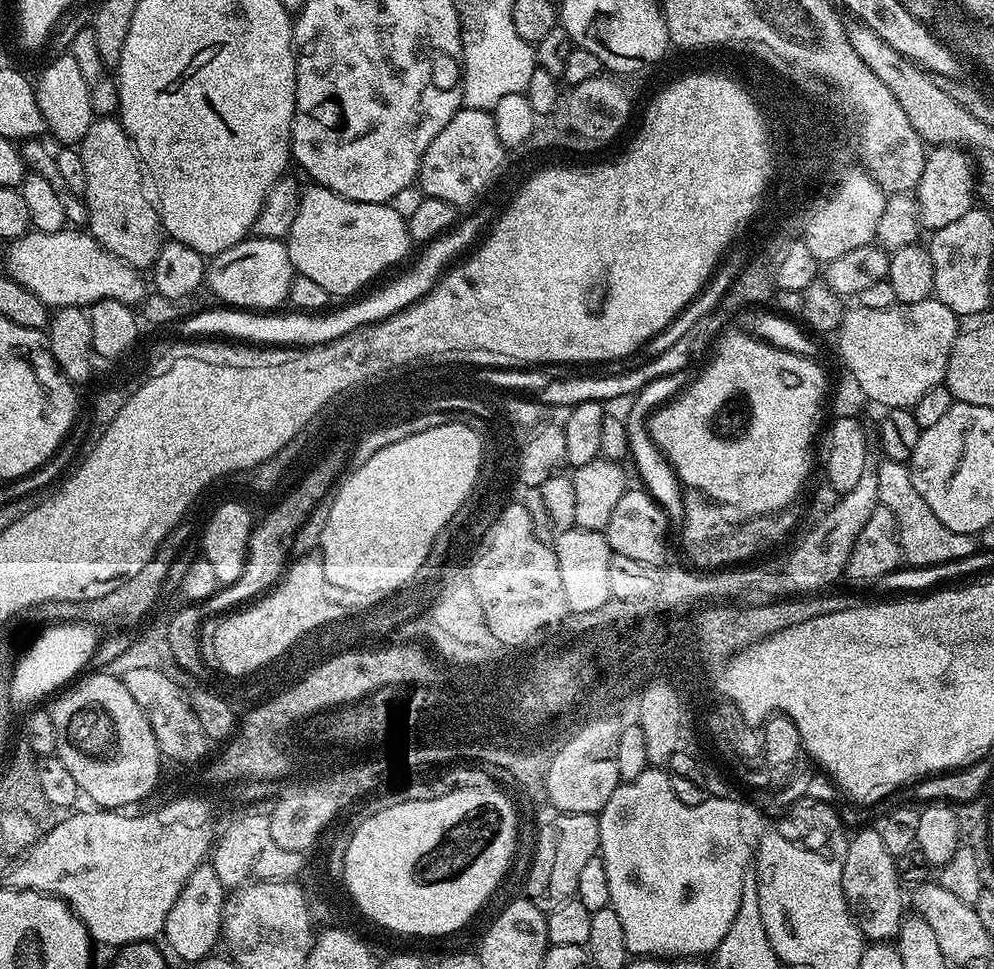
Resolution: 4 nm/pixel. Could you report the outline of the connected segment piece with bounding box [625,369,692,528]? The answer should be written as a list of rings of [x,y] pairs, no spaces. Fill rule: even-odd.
[[[689,369],[676,371],[669,376],[661,376],[652,383],[648,383],[640,389],[633,399],[634,404],[627,409],[625,420],[627,422],[627,444],[629,457],[633,459],[635,468],[640,474],[641,485],[660,504],[668,516],[669,525],[674,528],[681,527],[684,516],[684,496],[672,464],[665,458],[664,453],[653,442],[651,432],[648,431],[648,422],[653,409],[657,404],[667,403],[691,383],[692,374]]]

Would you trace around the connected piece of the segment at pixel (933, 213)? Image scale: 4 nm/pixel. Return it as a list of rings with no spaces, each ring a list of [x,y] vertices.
[[[955,144],[933,147],[924,157],[922,178],[916,183],[914,195],[916,209],[920,211],[920,223],[925,229],[950,226],[950,222],[962,218],[962,214],[972,209],[978,196],[978,173],[971,155]]]

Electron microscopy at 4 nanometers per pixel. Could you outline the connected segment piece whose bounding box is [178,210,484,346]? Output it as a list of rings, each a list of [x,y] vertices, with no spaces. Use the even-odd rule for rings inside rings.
[[[479,210],[468,215],[472,214],[473,216],[468,216],[465,220],[463,217],[452,231],[445,232],[437,240],[423,245],[419,249],[420,257],[401,276],[394,277],[385,288],[380,288],[377,292],[369,291],[364,294],[369,296],[361,295],[345,303],[348,304],[345,308],[333,307],[323,314],[295,310],[272,310],[265,314],[260,310],[237,310],[231,306],[216,306],[220,308],[212,308],[209,312],[196,312],[193,316],[185,315],[178,324],[178,329],[180,328],[181,334],[184,335],[181,337],[231,338],[233,341],[247,342],[252,346],[311,346],[325,344],[342,334],[355,332],[374,322],[385,320],[387,316],[401,312],[422,299],[448,271],[449,268],[444,265],[445,260],[451,259],[460,249],[468,247],[468,242],[476,236],[477,229],[481,228],[484,219],[484,214]]]

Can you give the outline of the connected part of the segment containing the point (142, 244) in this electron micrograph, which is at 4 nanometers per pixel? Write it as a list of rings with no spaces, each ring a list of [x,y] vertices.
[[[102,116],[93,119],[90,130],[86,130],[86,138],[80,141],[78,147],[82,154],[82,162],[86,162],[86,190],[82,195],[84,203],[88,206],[87,231],[100,243],[100,247],[122,258],[122,262],[141,270],[151,269],[152,263],[158,258],[158,250],[162,243],[160,210],[149,189],[148,192],[144,189],[146,169],[140,161],[134,142],[128,137],[128,131],[119,119]]]

